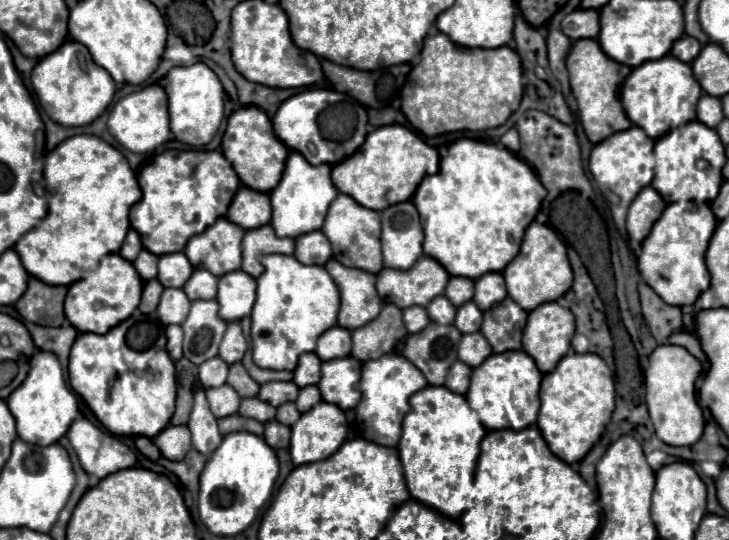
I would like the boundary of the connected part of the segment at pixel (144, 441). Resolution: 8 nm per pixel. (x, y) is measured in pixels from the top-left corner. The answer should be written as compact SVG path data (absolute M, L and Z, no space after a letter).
M136 437L136 449L144 455L144 457L148 457L150 461L158 461L158 457L160 457L160 451L156 449L156 445L152 443L152 439L148 439L148 437Z

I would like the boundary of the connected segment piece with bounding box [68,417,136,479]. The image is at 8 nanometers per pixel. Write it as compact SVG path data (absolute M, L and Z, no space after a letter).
M84 417L70 425L68 441L78 455L82 469L98 479L136 465L136 455L122 441Z

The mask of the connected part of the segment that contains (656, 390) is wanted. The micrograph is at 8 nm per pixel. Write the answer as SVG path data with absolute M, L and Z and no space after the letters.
M660 345L650 355L650 367L646 371L646 405L650 411L650 421L656 429L658 439L666 445L686 447L694 445L704 431L702 409L696 403L696 379L702 367L686 349L676 345Z

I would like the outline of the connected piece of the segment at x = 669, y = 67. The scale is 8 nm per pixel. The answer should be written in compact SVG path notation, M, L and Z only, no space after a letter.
M666 55L660 61L646 61L628 75L620 90L620 99L628 119L642 127L648 137L658 139L668 131L696 119L696 101L702 97L702 89L692 75L692 67L680 59Z

